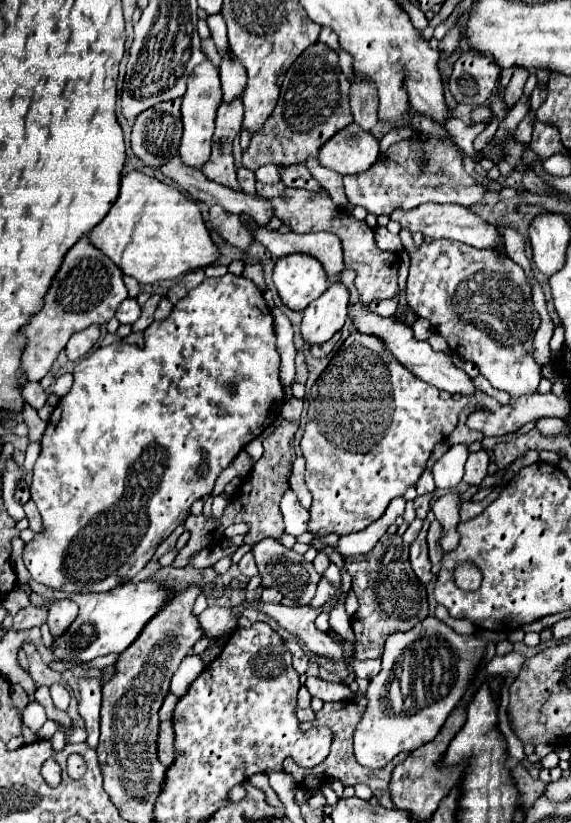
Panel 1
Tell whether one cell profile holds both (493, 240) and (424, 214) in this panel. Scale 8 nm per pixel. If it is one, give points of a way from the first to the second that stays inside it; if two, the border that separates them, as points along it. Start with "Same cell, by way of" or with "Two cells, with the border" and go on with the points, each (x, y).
Same cell, by way of (476, 225)

